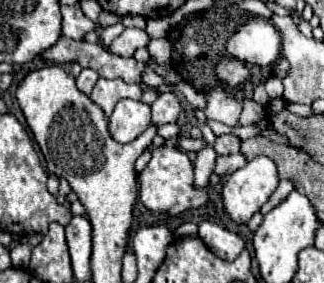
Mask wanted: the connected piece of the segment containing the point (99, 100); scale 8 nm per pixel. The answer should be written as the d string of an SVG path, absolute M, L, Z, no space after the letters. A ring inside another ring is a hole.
M100 78L94 86L94 90L90 92L90 100L94 104L98 104L106 118L112 114L114 106L118 104L118 100L122 98L132 98L132 100L140 100L142 96L142 90L140 90L140 84L128 84L124 80L106 80L106 78Z

